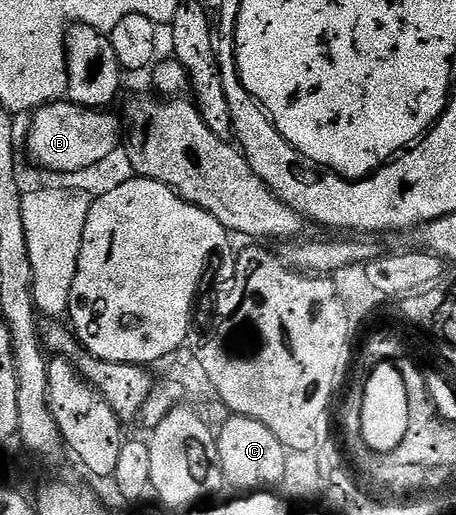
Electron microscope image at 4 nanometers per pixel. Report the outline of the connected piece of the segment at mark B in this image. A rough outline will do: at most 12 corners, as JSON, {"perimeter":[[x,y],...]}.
{"perimeter":[[49,102],[31,115],[28,154],[56,174],[104,162],[119,117]]}

